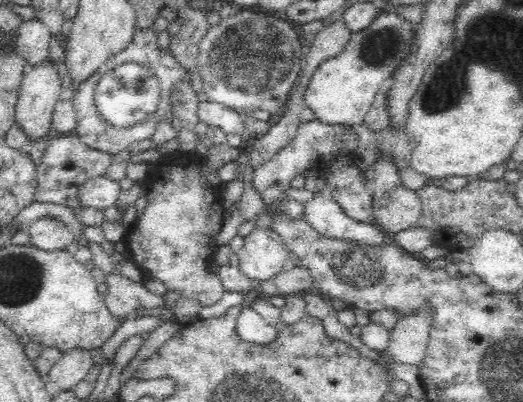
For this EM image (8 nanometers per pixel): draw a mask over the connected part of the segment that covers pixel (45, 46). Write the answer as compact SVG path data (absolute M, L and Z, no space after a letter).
M39 19L25 20L16 28L16 52L26 60L28 67L48 60L51 36L52 32Z

